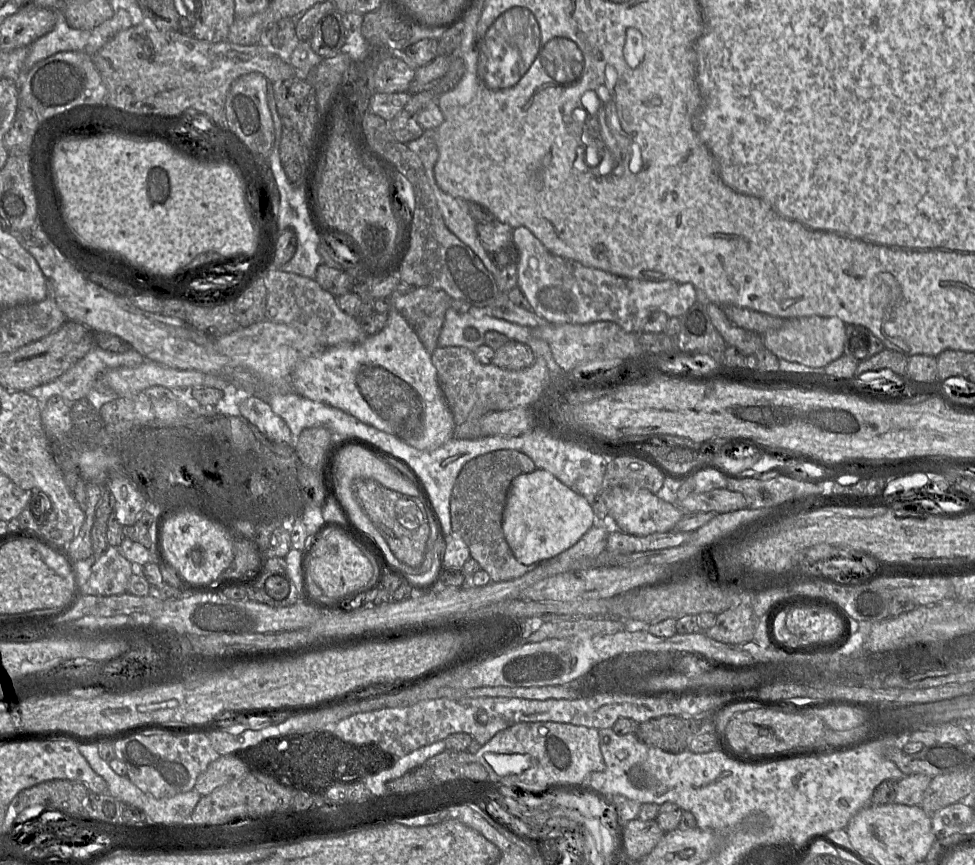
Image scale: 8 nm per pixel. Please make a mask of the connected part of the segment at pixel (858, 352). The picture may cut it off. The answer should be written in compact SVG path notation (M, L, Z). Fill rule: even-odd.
M846 324L844 341L845 355L861 361L879 353L884 348L884 343L865 326Z

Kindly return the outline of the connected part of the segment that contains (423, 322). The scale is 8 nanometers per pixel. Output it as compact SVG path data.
M400 282L390 295L393 306L413 328L429 353L438 347L438 338L444 323L446 311L451 307L452 298L443 290L419 287Z

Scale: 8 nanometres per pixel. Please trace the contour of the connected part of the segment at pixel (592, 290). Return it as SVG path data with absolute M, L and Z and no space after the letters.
M524 226L513 229L512 243L516 246L520 255L517 262L517 287L526 296L533 311L545 318L550 324L586 324L597 321L611 321L621 326L626 332L643 333L642 328L647 321L647 317L653 312L662 311L669 318L680 317L699 300L699 293L691 283L627 278L556 256Z

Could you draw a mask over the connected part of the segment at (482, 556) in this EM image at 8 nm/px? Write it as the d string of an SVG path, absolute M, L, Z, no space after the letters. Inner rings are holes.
M501 449L478 456L461 469L453 487L450 500L450 523L452 532L459 535L467 545L470 557L487 572L491 582L519 578L544 562L523 565L514 557L502 531L503 510L512 480L520 474L536 470L532 459L526 454Z

